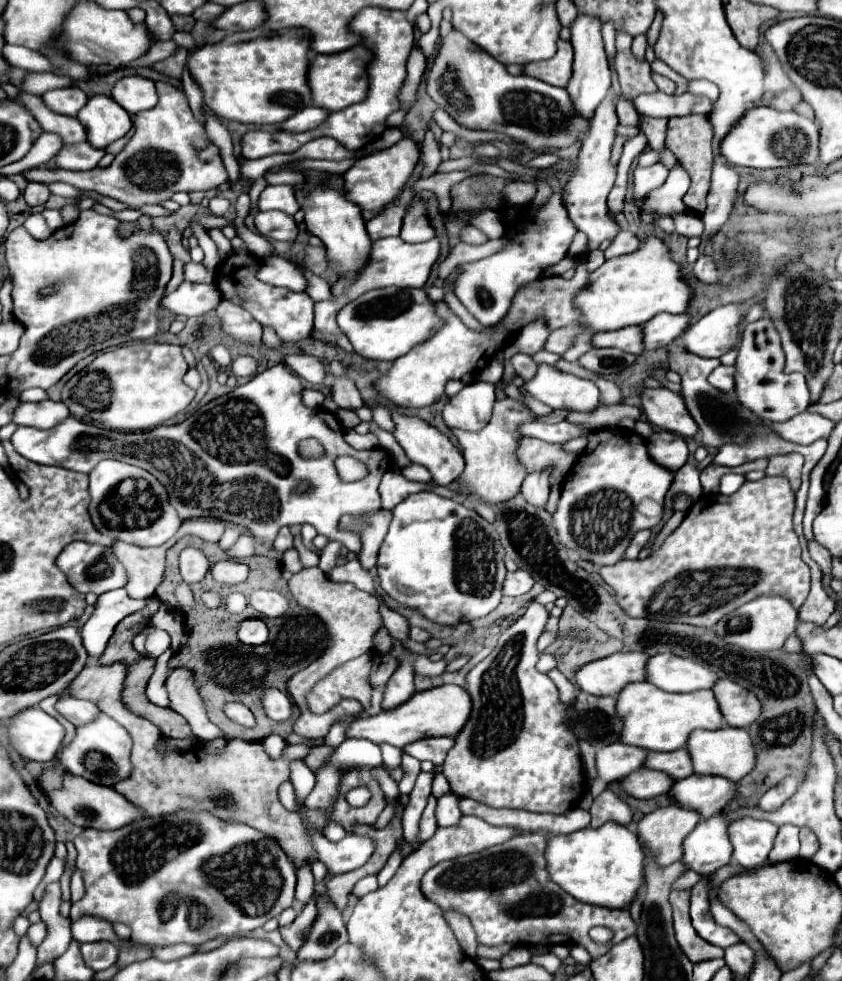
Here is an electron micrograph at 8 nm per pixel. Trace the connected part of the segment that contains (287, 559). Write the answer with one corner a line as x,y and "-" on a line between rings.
296,550
284,552
284,556
282,556
282,568
284,568
284,570
290,570
290,572
300,572
300,570
304,568

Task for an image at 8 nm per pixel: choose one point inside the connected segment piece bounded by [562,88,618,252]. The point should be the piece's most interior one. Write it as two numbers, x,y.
584,196

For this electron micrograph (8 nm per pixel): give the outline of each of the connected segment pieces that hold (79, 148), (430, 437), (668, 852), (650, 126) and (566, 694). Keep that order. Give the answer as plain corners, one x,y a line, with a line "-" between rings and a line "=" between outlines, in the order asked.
88,142
80,144
66,144
56,154
56,164
60,168
72,168
72,170
88,170
98,166
100,158
104,156
104,150
92,148
=
392,408
390,416
394,422
394,438
398,440
398,444
404,448
404,452
408,454
408,458
412,462
418,462
430,470
430,474
434,476
434,482
438,486
448,486
452,480
456,480
462,474
464,458
462,458
458,446
454,446
448,436
444,436
444,440
442,440
442,432
436,430
434,426
430,426
426,420
422,420
418,416
400,414
396,408
=
670,804
646,814
638,822
638,836
644,840
660,866
668,866
682,858
682,842
700,822
700,814
=
642,114
640,130
646,134
648,144
650,144
652,150
662,150
664,148
666,124
668,124
668,120
664,120
664,118
650,118
650,116
644,116
=
558,669
551,670
547,674
554,684
558,686
558,690
560,690
560,700
564,702
564,704
572,704
572,702
576,702
576,696
578,696
578,688
560,672

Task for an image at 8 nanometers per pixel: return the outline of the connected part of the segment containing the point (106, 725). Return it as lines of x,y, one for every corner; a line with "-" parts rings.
98,716
94,722
84,724
76,730
76,738
70,746
64,748
60,754
60,764
68,768
68,772
82,776
90,782
114,786
120,780
126,780
132,776
132,762
130,762
130,750
132,750
132,738
128,730
110,716

